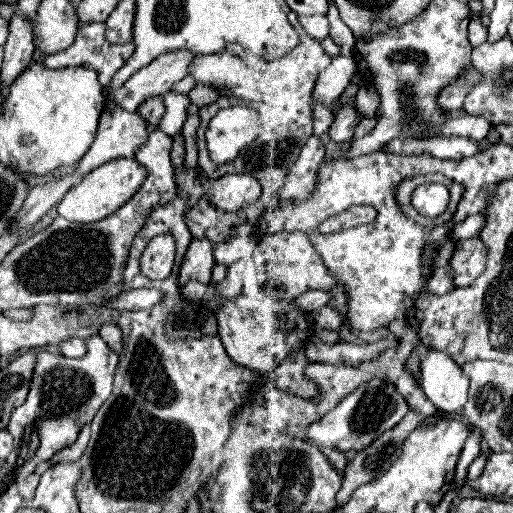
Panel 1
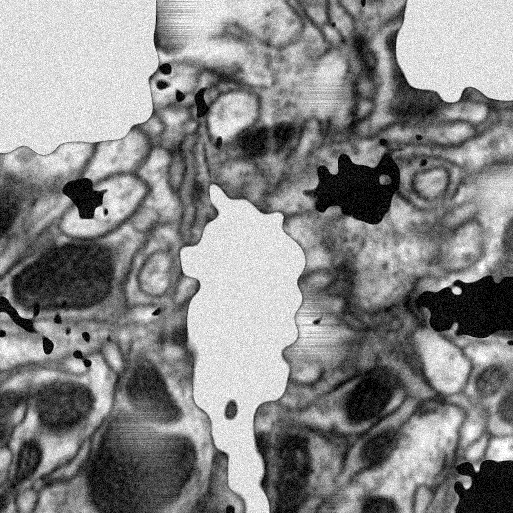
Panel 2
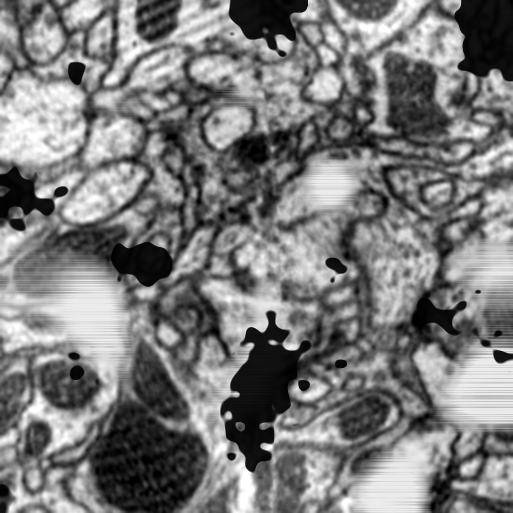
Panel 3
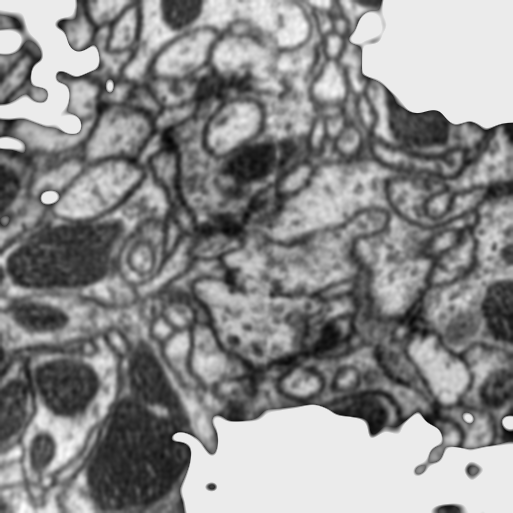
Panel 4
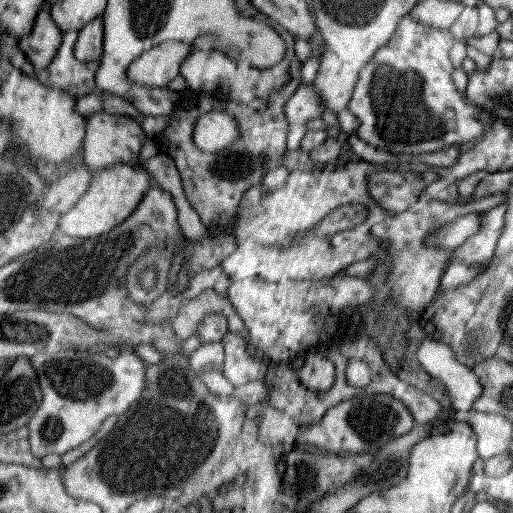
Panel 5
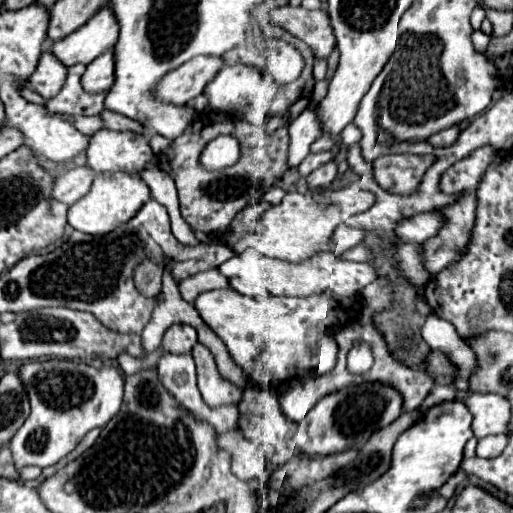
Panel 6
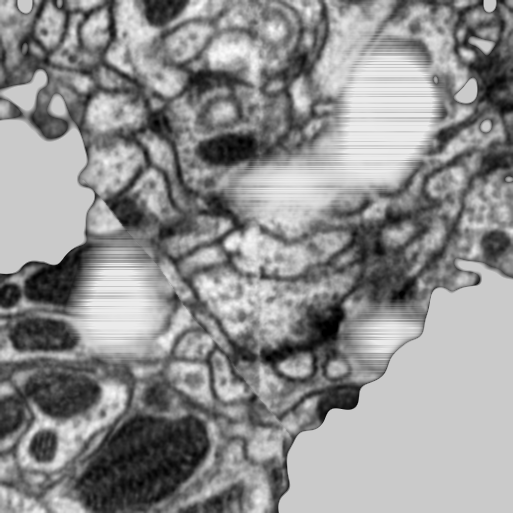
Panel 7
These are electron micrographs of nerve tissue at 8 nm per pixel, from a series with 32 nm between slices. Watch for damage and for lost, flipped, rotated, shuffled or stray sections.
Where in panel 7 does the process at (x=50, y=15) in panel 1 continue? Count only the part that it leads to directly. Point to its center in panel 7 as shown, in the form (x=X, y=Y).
(x=49, y=26)

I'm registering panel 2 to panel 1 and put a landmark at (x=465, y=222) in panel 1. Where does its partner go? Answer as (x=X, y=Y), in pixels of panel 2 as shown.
(x=465, y=206)

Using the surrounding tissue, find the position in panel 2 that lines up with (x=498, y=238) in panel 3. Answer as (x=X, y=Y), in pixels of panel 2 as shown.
(x=491, y=226)

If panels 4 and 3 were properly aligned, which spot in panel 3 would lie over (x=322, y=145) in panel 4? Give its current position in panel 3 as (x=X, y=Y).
(x=312, y=137)

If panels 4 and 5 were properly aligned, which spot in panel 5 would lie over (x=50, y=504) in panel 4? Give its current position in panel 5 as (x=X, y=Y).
(x=59, y=484)

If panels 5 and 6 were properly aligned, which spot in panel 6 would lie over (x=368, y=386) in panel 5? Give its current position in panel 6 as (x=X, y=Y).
(x=367, y=370)

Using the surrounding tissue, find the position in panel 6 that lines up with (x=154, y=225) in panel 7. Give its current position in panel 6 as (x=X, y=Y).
(x=159, y=253)

